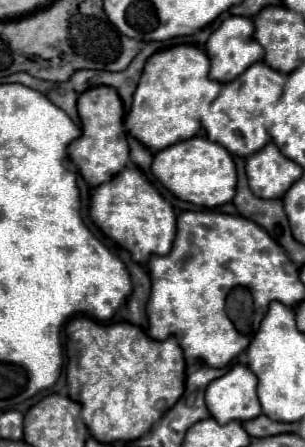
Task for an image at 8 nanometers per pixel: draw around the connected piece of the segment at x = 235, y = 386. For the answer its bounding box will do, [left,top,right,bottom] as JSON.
[205,364,261,422]

